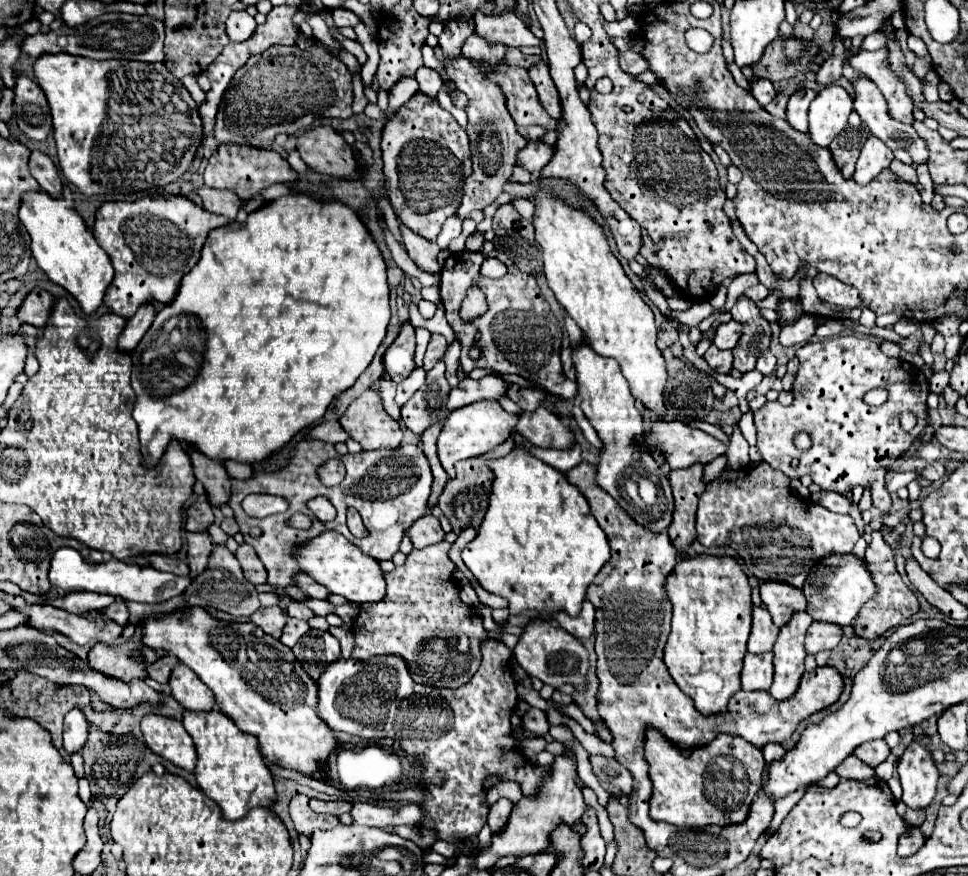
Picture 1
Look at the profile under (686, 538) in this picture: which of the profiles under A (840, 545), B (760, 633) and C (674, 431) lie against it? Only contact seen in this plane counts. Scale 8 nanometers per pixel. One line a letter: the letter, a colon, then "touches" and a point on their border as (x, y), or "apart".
A: touches (696, 513)
B: apart
C: touches (687, 467)

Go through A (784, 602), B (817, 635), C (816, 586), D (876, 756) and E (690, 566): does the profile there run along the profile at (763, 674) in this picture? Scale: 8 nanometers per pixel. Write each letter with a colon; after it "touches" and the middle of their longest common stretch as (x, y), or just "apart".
A: apart
B: apart
C: apart
D: apart
E: touches (741, 670)

